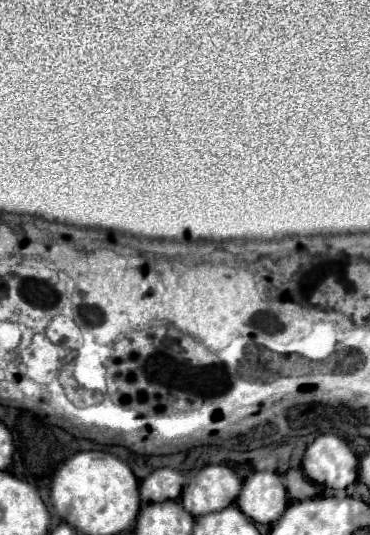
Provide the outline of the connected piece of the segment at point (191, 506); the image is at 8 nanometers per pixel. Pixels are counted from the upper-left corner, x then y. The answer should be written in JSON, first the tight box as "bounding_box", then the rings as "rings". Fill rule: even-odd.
{"bounding_box":[181,466,241,516],"rings":[[[205,466],[183,490],[181,504],[193,516],[219,512],[235,502],[241,490],[239,476],[227,466]]]}

